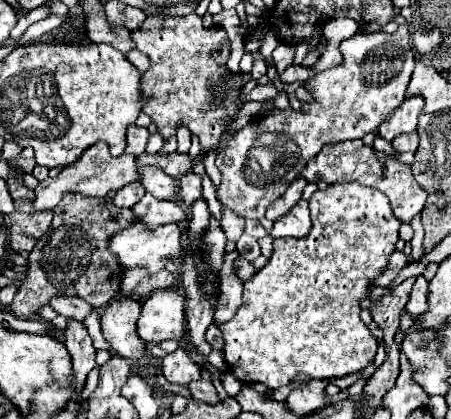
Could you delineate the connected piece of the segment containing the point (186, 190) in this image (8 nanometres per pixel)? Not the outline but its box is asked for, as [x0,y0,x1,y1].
[178,173,202,207]

